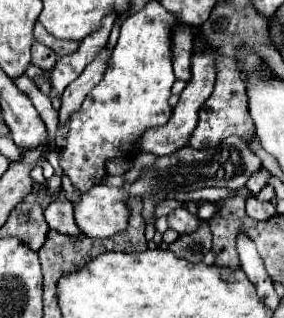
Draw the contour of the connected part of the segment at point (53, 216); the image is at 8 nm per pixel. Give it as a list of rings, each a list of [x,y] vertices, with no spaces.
[[[56,201],[56,203],[50,203],[50,207],[44,211],[44,217],[50,225],[50,229],[56,229],[64,235],[80,235],[80,227],[76,227],[76,221],[74,221],[74,207],[70,201]]]

